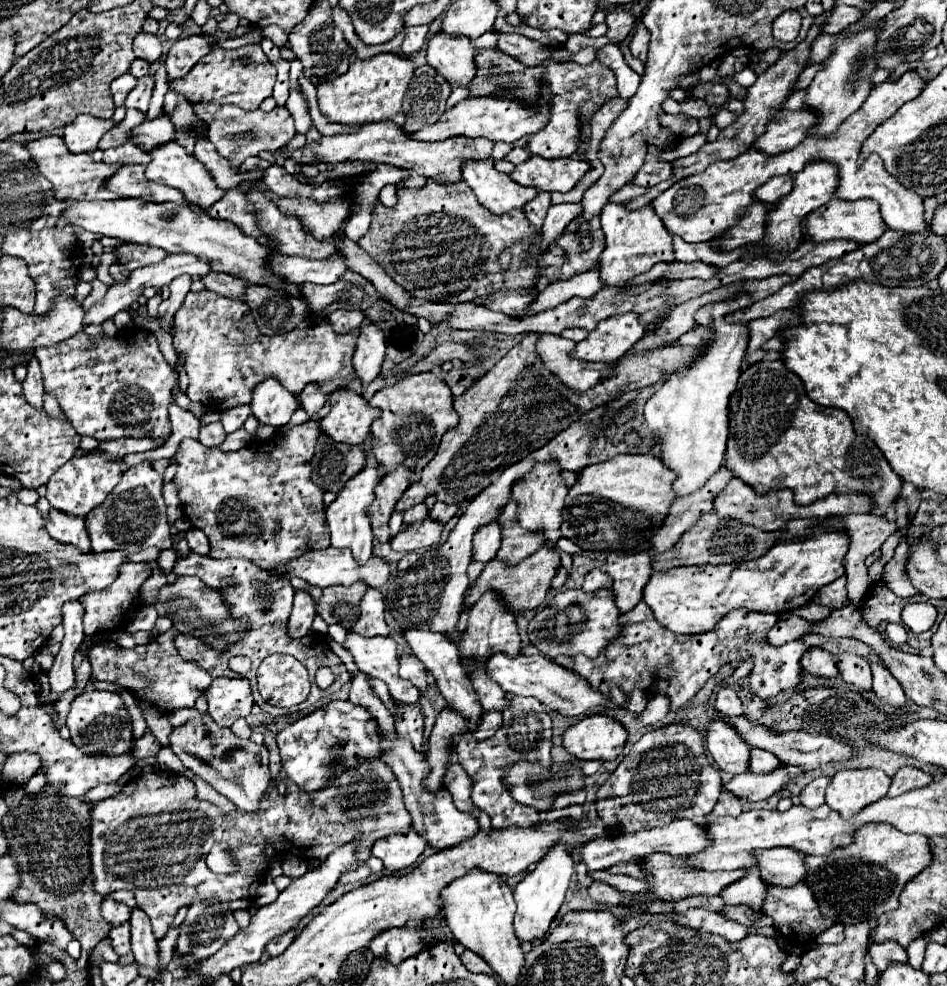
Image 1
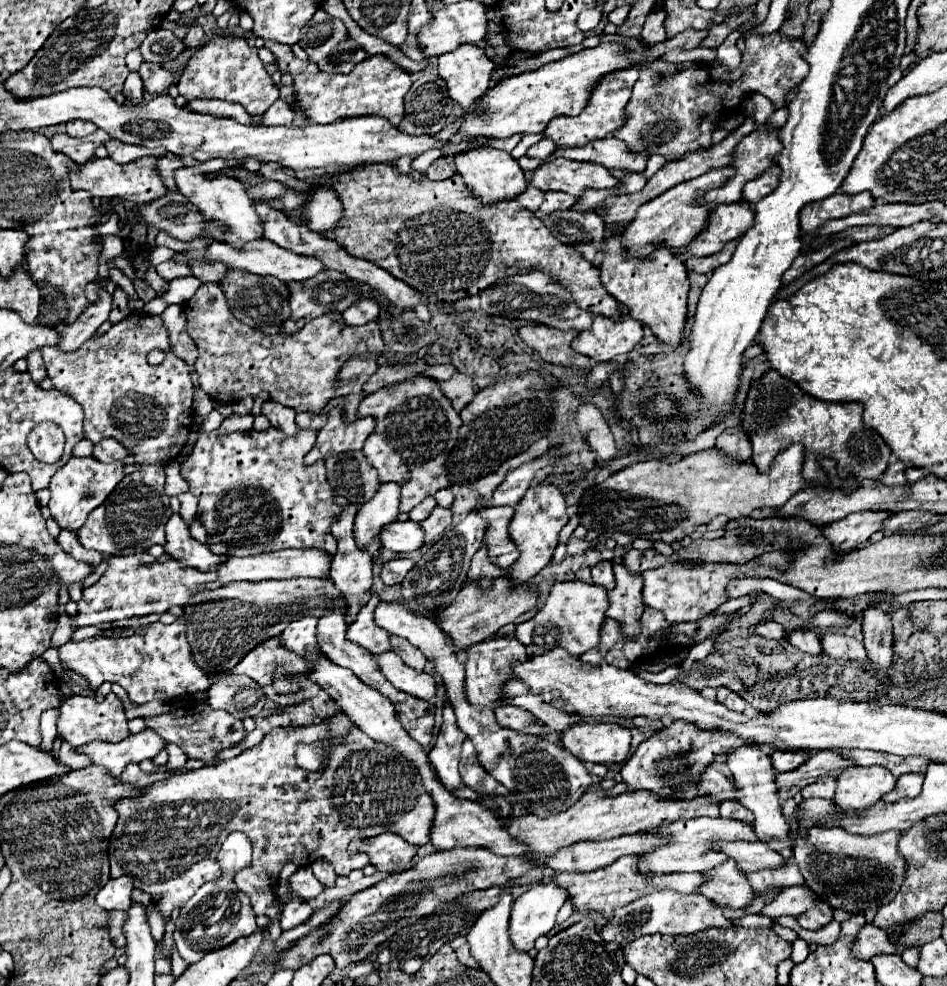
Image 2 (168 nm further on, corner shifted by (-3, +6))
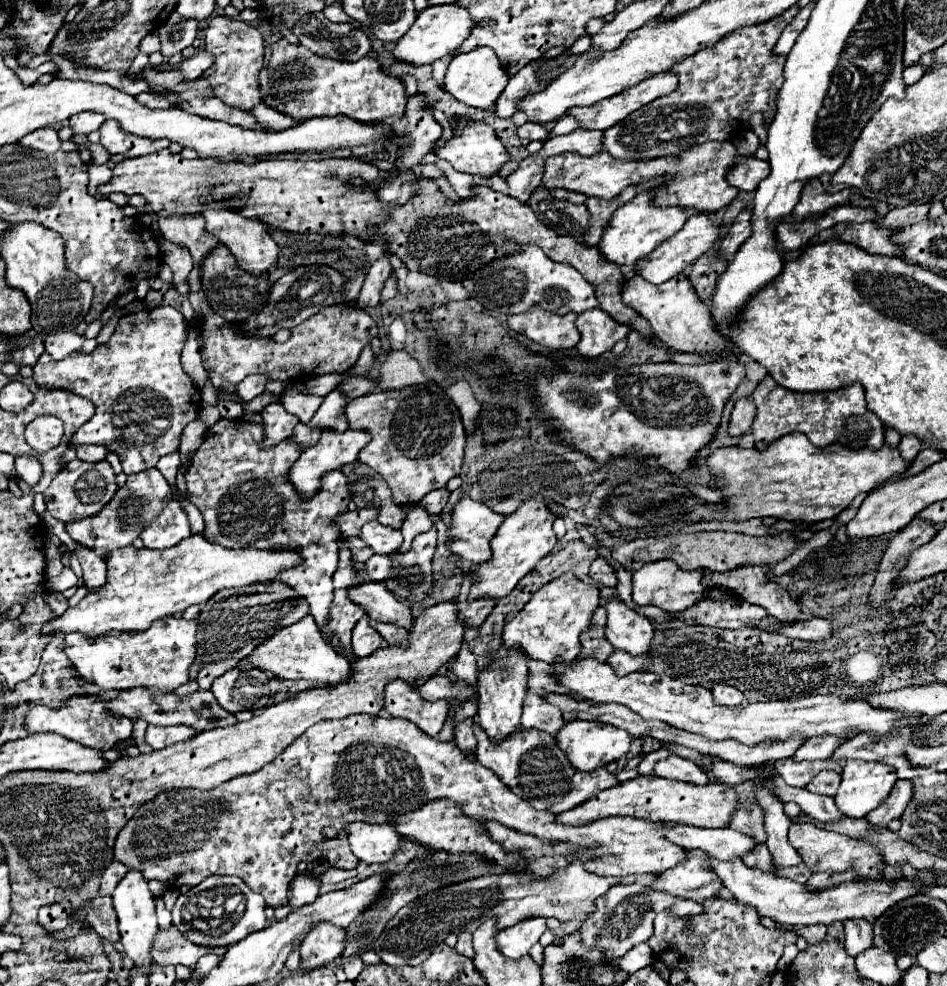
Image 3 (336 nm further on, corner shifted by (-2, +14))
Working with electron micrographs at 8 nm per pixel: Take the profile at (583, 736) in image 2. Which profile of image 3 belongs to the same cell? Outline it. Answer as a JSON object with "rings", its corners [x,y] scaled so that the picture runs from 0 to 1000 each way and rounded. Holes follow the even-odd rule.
{"rings":[[[601,731],[588,745],[588,756],[597,762],[601,774],[611,782],[628,782],[633,778],[639,778],[645,772],[652,772],[664,762],[666,747],[662,741],[652,739],[647,735],[637,735],[633,731]]]}

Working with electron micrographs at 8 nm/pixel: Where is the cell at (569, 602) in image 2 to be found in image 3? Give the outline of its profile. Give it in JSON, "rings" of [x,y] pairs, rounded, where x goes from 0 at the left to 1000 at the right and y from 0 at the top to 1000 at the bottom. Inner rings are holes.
{"rings":[[[597,581],[571,595],[554,618],[533,634],[531,656],[548,656],[559,668],[576,670],[580,674],[586,672],[586,668],[592,668],[595,672],[607,670],[614,660],[611,644],[620,638],[628,616],[633,616],[633,597],[611,589],[605,581]]]}

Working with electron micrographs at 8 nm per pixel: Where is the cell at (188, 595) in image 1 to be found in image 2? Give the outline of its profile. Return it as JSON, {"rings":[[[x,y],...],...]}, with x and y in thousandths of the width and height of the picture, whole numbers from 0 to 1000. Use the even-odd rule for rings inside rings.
{"rings":[[[304,587],[304,589],[249,589],[230,597],[213,595],[201,605],[205,612],[196,614],[194,630],[199,652],[207,674],[218,681],[241,681],[272,652],[296,644],[302,634],[321,624],[342,626],[348,620],[365,624],[365,605],[351,587]]]}

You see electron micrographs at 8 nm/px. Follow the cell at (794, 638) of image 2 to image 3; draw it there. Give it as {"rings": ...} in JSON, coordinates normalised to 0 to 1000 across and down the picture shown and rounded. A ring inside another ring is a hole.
{"rings":[[[785,573],[766,581],[744,579],[742,593],[747,597],[766,595],[789,612],[810,618],[820,630],[837,630],[839,624],[846,624],[842,610],[837,610],[820,591],[812,589],[801,573]]]}

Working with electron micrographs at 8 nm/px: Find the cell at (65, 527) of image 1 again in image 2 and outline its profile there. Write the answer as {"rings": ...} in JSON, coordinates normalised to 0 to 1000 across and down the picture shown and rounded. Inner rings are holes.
{"rings":[[[65,537],[63,543],[61,543],[61,553],[76,565],[80,565],[82,569],[93,569],[95,573],[103,573],[108,569],[108,563],[97,559],[97,557],[91,557],[84,553],[84,547],[80,543],[80,539],[74,539],[74,537]]]}

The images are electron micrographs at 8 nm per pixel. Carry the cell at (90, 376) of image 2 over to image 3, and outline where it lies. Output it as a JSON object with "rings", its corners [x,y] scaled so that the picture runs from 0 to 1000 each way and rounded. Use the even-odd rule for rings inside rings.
{"rings":[[[178,309],[153,313],[128,322],[117,344],[111,350],[100,352],[100,356],[96,356],[94,360],[75,358],[67,366],[58,366],[50,362],[50,358],[45,358],[39,370],[35,370],[35,384],[43,395],[75,397],[98,407],[100,423],[92,431],[83,433],[83,437],[75,445],[75,451],[109,451],[126,461],[132,482],[149,480],[153,476],[164,474],[172,461],[189,455],[189,445],[195,431],[206,427],[212,415],[212,399],[204,390],[202,382],[191,374],[189,366],[195,344],[197,328],[187,313]]]}

